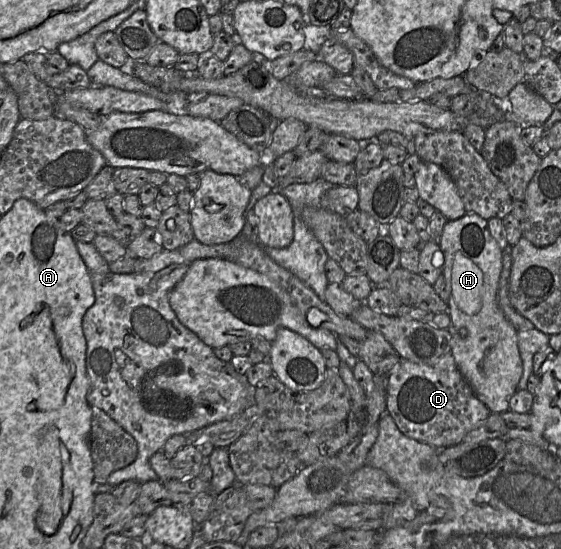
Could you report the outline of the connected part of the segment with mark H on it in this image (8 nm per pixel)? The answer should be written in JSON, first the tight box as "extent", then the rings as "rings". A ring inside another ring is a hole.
{"extent":[438,213,523,413],"rings":[[[475,213],[448,221],[438,243],[443,254],[442,275],[449,298],[448,314],[452,327],[448,330],[452,337],[451,354],[464,380],[475,396],[483,402],[491,413],[509,411],[509,401],[518,390],[523,374],[523,363],[518,349],[517,330],[507,320],[498,303],[498,287],[503,268],[503,250],[489,232],[487,220]]]}

